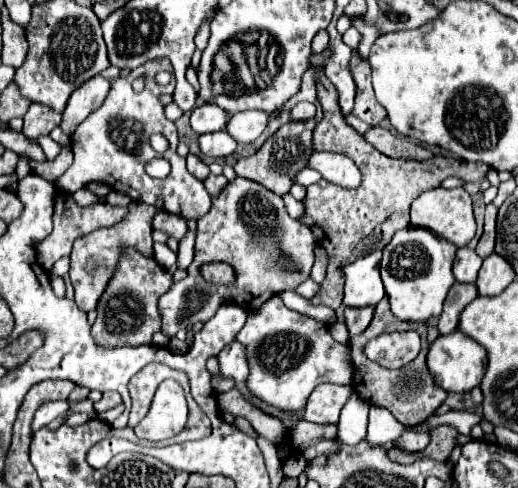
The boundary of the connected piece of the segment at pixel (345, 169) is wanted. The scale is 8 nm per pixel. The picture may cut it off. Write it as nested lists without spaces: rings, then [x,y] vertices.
[[[315,152],[307,160],[307,168],[317,170],[323,176],[323,180],[343,188],[357,188],[357,184],[361,184],[359,168],[351,158],[343,154]]]

